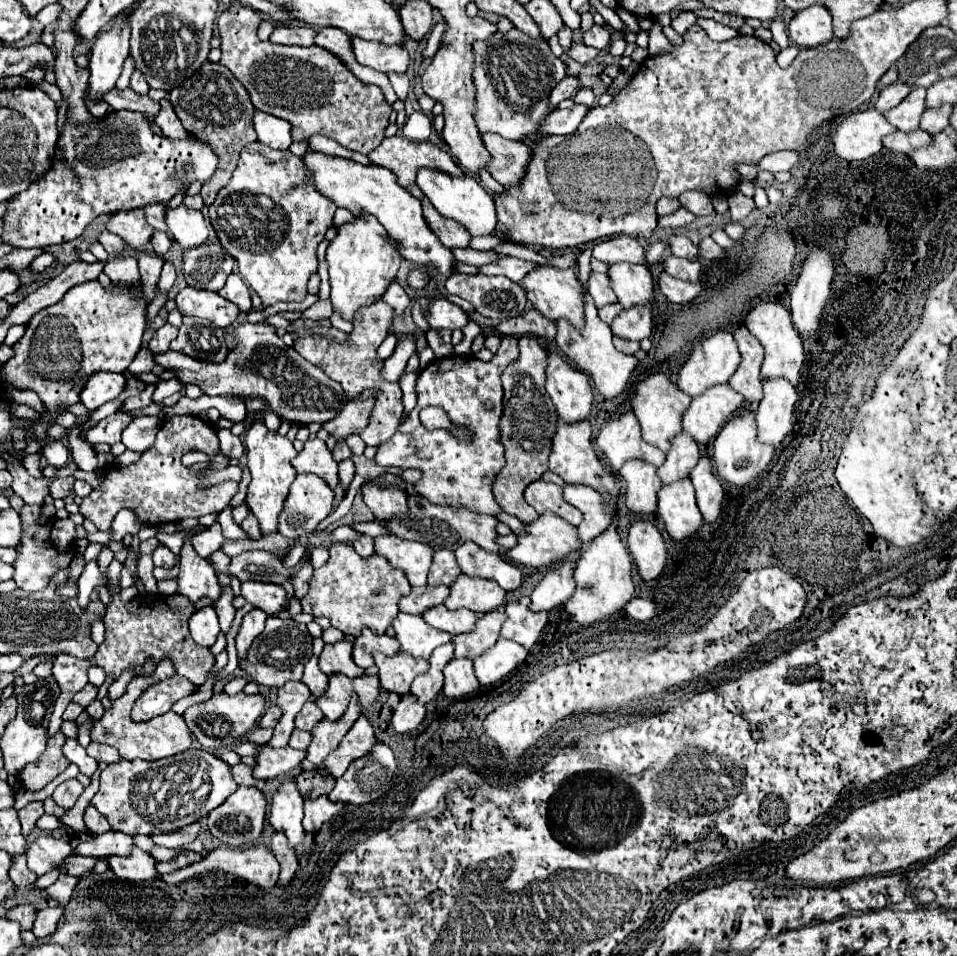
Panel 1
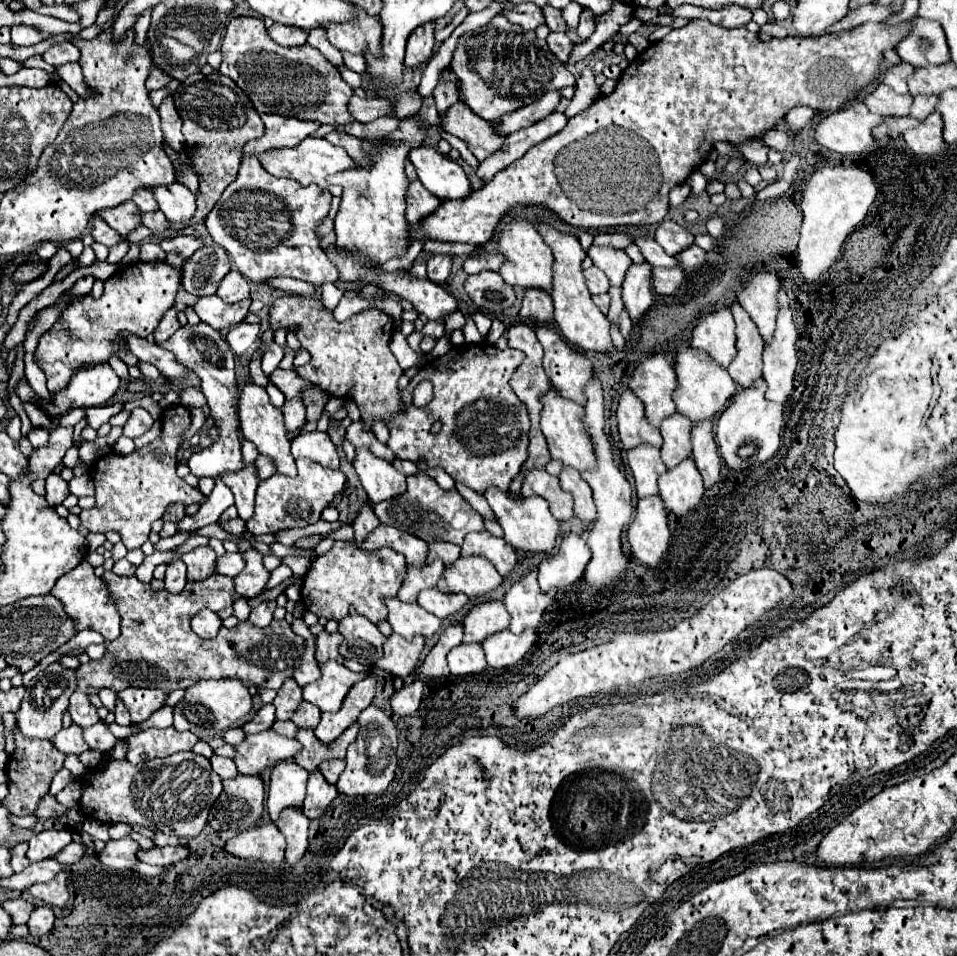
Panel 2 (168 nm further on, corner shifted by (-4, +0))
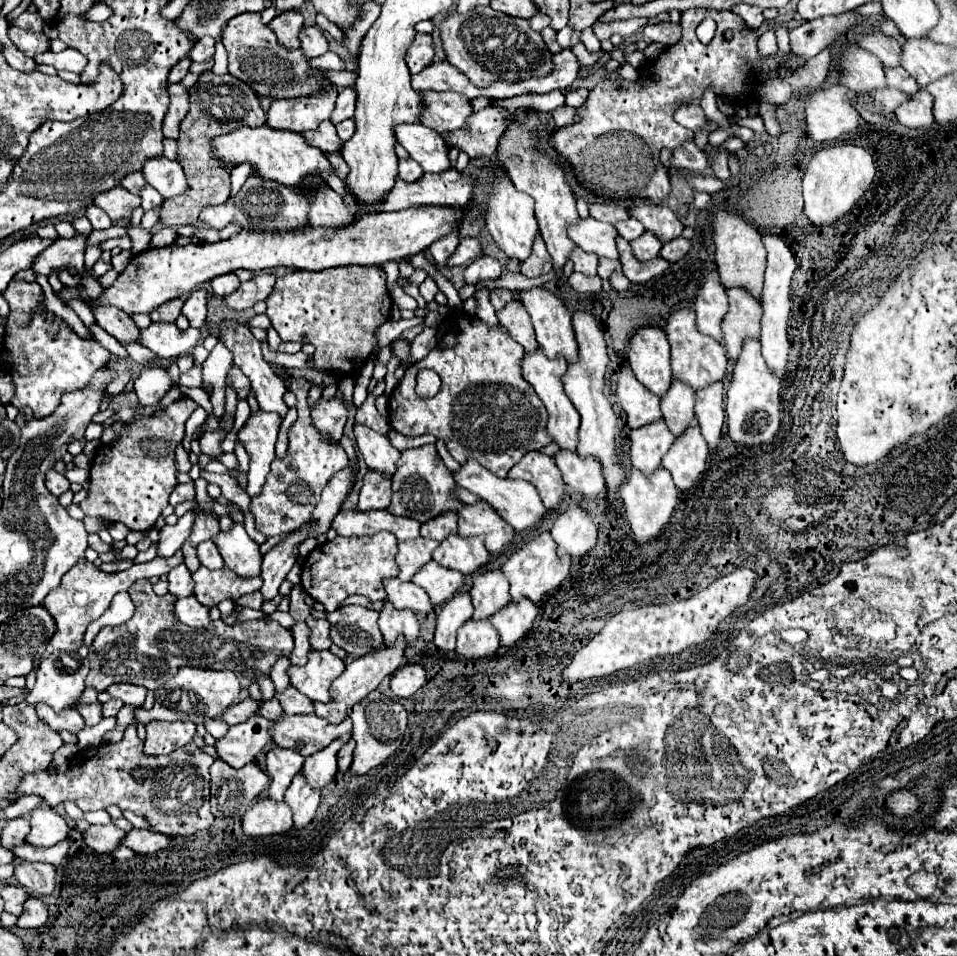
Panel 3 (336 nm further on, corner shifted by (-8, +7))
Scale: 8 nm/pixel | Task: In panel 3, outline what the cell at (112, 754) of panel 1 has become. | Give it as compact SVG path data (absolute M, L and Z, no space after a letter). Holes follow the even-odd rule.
M77 702L75 708L77 708L77 712L83 716L83 720L85 720L87 726L95 726L95 724L101 720L101 704L99 704L99 702L95 702L95 704Z

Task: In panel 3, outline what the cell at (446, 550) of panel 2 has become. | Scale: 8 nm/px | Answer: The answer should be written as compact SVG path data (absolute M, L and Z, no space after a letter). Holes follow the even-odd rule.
M447 510L447 512L431 518L429 522L421 524L421 536L437 540L437 542L441 542L447 534L453 534L453 532L457 532L457 522L455 522L453 510Z

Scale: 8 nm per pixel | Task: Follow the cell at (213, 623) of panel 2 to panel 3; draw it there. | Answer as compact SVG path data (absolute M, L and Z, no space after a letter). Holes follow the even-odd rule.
M195 596L177 600L175 606L173 606L173 614L179 622L183 622L187 626L193 626L193 628L207 628L211 624L209 608L195 602Z

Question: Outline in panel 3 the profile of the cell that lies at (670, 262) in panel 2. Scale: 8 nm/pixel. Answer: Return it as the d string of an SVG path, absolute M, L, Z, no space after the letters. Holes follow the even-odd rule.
M627 218L623 222L617 222L615 224L615 230L619 232L619 236L623 236L625 240L633 240L633 238L639 238L639 234L645 232L643 224L637 222L635 218Z

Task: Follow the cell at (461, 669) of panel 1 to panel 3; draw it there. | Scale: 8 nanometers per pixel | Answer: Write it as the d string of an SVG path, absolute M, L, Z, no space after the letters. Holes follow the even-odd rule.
M469 618L457 634L455 652L463 658L487 658L493 656L499 648L499 632L491 626L489 620Z

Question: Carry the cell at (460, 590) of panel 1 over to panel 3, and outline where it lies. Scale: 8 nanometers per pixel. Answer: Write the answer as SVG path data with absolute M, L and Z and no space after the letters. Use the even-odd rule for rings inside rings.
M449 534L433 552L433 560L441 566L461 570L463 574L473 574L489 562L489 552L479 536L465 538L459 534Z

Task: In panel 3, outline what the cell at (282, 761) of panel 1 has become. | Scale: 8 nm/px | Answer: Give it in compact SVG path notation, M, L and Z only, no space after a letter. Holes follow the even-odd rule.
M257 714L247 718L247 722L231 726L223 738L215 740L217 756L233 768L253 762L257 752L261 752L271 742L267 734L269 726L271 720Z

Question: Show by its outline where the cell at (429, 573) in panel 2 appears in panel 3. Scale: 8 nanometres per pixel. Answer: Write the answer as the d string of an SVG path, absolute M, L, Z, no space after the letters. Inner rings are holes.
M415 538L415 540L403 540L399 542L399 554L397 554L397 564L399 564L399 578L403 582L409 582L413 574L431 560L431 552L439 546L437 540L431 538Z

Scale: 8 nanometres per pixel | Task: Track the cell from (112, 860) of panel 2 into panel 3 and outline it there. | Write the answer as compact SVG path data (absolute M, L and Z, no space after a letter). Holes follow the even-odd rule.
M91 824L83 832L83 842L95 852L111 852L119 846L119 838L123 838L123 830L115 828L113 824Z

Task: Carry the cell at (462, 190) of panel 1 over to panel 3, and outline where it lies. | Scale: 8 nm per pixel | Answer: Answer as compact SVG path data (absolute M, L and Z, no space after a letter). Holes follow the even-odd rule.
M401 124L393 128L393 134L425 172L443 172L449 168L449 150L439 132L423 124Z

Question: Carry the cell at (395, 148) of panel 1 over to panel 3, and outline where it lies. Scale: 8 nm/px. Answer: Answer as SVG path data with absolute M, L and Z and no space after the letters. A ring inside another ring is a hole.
M323 122L319 128L315 130L307 130L307 132L301 132L301 136L305 138L305 142L309 146L315 146L319 150L327 150L327 152L333 152L333 150L339 150L339 136L335 132L335 126L331 122Z

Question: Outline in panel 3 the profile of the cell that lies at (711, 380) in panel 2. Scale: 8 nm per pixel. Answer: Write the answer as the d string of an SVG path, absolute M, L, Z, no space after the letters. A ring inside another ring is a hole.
M689 308L675 310L667 320L665 334L671 344L671 370L673 370L675 378L679 378L681 382L687 382L693 390L699 390L703 386L709 386L715 380L725 378L727 354L717 340L713 340L697 330L693 310L689 310Z

